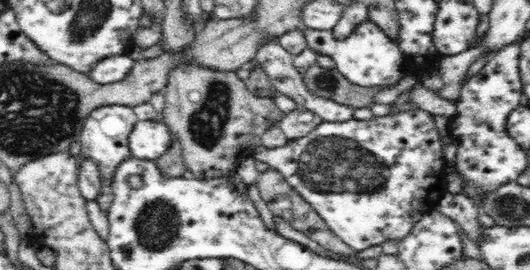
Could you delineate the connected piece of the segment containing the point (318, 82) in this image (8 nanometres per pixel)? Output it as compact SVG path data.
M311 65L303 75L307 90L321 98L334 100L342 105L365 108L371 105L373 97L382 87L357 86L349 82L337 68Z

